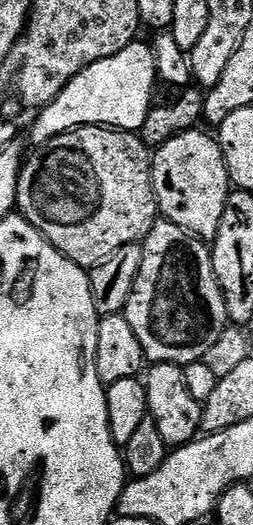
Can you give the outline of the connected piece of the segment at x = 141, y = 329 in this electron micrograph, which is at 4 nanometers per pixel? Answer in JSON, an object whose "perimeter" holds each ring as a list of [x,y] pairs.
{"perimeter":[[[157,221],[152,224],[150,233],[143,239],[142,246],[144,248],[142,269],[138,269],[134,289],[122,314],[130,321],[130,329],[134,329],[138,341],[142,341],[145,360],[152,363],[181,365],[201,362],[204,354],[214,346],[214,341],[218,341],[218,337],[222,337],[222,333],[230,326],[226,313],[226,301],[214,277],[209,244],[203,239],[197,239],[190,232],[182,230],[178,225]]]}

